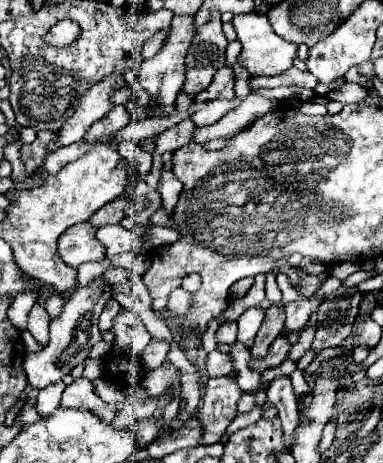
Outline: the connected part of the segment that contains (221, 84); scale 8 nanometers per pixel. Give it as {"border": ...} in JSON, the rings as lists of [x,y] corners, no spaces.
{"border":[[[228,66],[219,69],[213,77],[213,83],[209,87],[211,87],[211,99],[215,99],[215,97],[233,97],[235,95],[233,69]]]}

